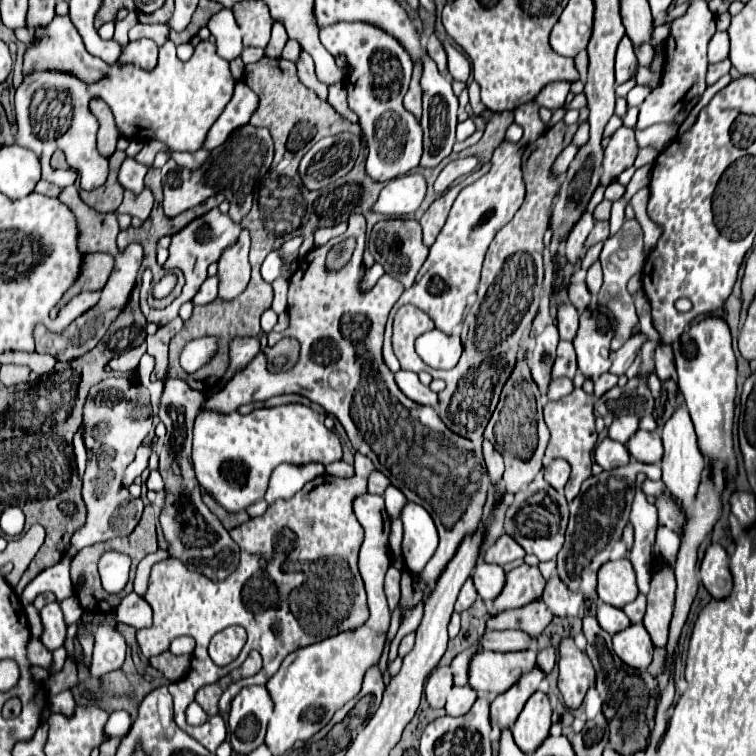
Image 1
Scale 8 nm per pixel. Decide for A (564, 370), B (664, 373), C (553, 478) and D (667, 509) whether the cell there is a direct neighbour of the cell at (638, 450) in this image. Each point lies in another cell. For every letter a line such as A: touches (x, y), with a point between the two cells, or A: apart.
A: apart
B: apart
C: apart
D: apart

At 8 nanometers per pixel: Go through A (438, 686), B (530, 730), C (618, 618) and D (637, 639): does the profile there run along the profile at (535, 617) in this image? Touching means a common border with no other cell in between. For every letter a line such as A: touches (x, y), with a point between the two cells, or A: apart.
A: apart
B: apart
C: apart
D: apart

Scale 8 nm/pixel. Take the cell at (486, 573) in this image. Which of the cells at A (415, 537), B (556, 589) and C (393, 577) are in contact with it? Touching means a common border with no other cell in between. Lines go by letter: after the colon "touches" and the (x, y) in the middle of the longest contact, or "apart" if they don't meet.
A: apart
B: apart
C: apart

